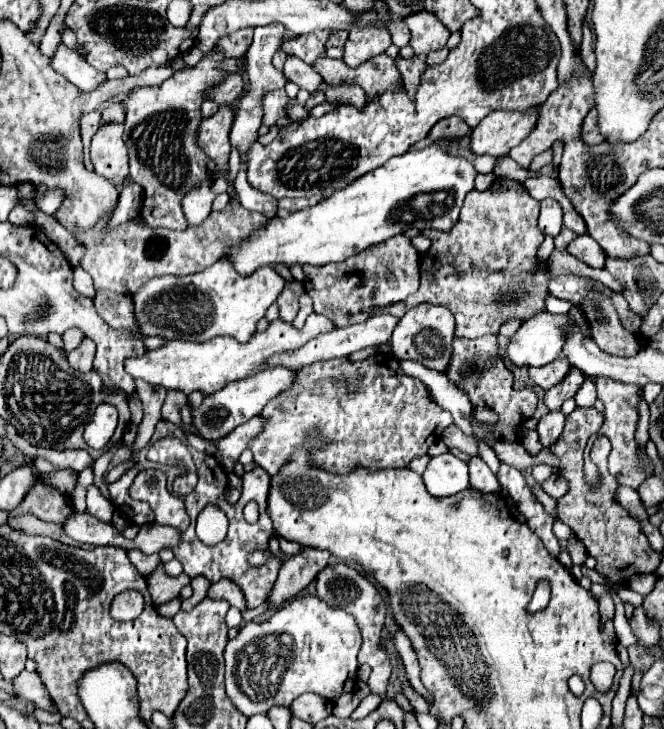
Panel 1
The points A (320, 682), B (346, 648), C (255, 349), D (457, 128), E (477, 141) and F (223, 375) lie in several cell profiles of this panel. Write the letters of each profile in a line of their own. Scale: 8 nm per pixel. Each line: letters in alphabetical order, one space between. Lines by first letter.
A B
C F
D
E

